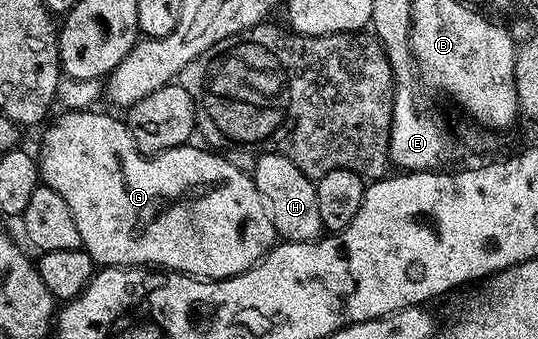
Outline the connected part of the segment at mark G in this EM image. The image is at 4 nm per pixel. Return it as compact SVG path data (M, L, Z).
M72 110L69 114L64 114L48 131L44 134L44 139L40 142L40 154L38 153L38 165L43 185L54 188L62 200L66 200L70 213L74 216L74 224L78 224L78 236L80 245L87 250L93 263L101 267L106 266L127 266L129 268L163 268L168 272L177 274L191 274L193 278L229 278L235 274L241 274L251 268L255 262L260 261L273 246L277 245L278 235L274 224L268 215L266 204L258 192L258 188L252 182L249 175L238 172L234 164L230 164L219 153L211 149L203 148L199 150L193 144L175 146L169 150L162 151L161 154L142 154L140 149L134 144L130 136L127 125L116 118L111 118L108 114L95 114L92 110Z

